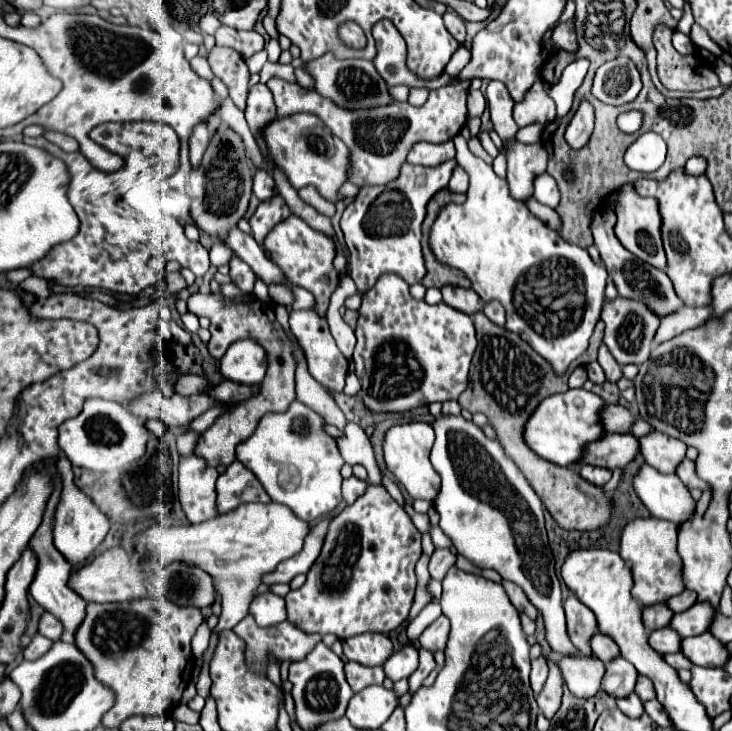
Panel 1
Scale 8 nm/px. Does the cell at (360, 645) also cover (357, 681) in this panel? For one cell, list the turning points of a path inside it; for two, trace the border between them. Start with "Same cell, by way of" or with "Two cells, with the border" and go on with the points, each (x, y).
Two cells, with the border (349, 661), (359, 662), (359, 664), (363, 664), (363, 666), (366, 667), (382, 666)

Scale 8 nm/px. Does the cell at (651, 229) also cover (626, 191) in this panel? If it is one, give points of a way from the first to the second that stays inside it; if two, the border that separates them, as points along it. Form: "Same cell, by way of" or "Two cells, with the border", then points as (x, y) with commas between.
Same cell, by way of (638, 213)

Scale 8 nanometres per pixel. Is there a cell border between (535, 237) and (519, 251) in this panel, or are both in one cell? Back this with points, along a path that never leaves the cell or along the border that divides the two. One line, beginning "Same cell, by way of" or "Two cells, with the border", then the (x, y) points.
Same cell, by way of (527, 244)

